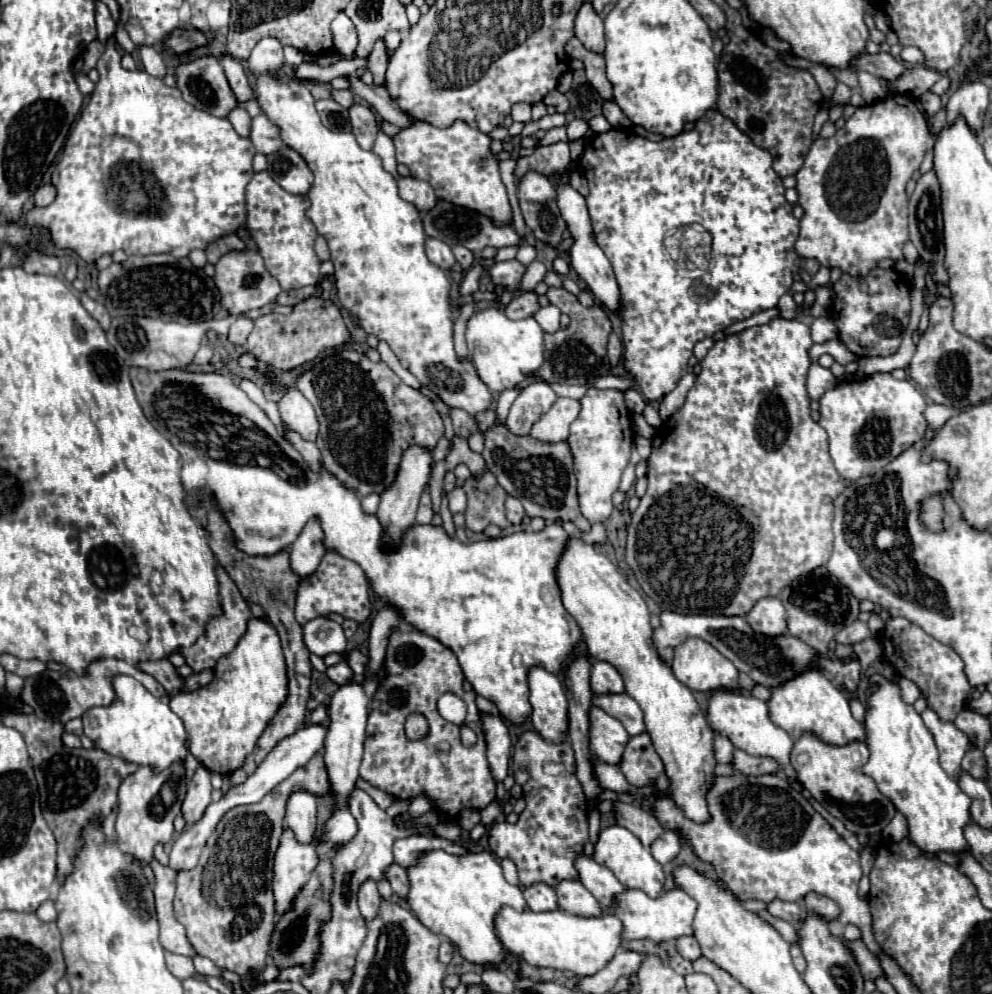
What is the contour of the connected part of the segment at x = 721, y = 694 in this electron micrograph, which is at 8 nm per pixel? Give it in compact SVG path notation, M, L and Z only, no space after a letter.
M718 690L710 696L708 700L708 722L710 726L732 740L732 744L752 756L770 756L778 762L782 762L782 767L786 769L785 776L788 779L797 779L797 774L790 765L790 750L794 746L794 740L788 736L786 730L778 728L770 716L768 716L768 704L754 698L754 696L744 696L740 692L728 692L728 690Z

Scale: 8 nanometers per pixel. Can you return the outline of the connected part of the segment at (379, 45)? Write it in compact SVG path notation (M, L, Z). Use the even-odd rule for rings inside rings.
M378 40L372 54L370 54L370 66L368 70L374 74L374 82L382 84L384 82L384 74L386 74L386 66L388 66L388 54L384 50L384 42Z

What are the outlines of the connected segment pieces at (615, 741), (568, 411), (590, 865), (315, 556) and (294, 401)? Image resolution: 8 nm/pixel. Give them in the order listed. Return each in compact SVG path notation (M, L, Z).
M598 706L590 708L590 722L592 756L604 764L620 764L624 746L630 740L626 728Z
M558 398L554 406L534 422L530 436L548 444L564 442L568 438L568 428L576 420L578 412L580 412L578 400Z
M584 854L576 858L576 870L580 874L580 882L592 892L592 896L600 902L604 910L614 904L616 894L622 894L626 890L626 886L620 884L608 868L596 864Z
M312 518L298 534L296 542L290 546L290 566L300 578L310 576L316 572L324 554L324 532L320 528L318 518Z
M286 388L284 396L278 404L280 414L284 424L290 430L296 430L296 434L300 434L304 440L314 442L318 436L318 418L316 412L312 408L312 404L296 390L296 388Z

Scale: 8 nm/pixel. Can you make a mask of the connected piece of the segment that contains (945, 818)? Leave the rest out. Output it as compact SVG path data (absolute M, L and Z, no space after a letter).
M874 674L870 682L876 682L878 690L868 698L866 744L870 760L862 766L862 772L868 774L880 786L880 792L892 800L896 810L906 816L908 836L918 848L930 854L968 852L964 828L972 822L972 800L960 790L958 782L942 770L930 730L914 706L902 702L898 684L878 674Z

